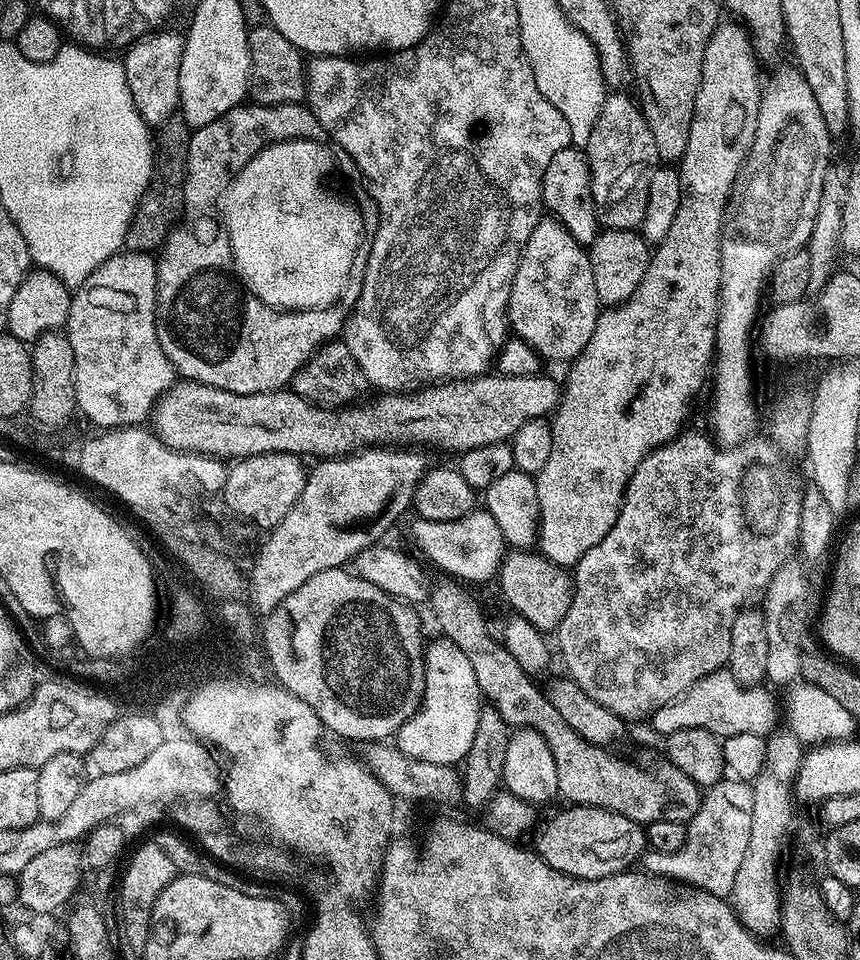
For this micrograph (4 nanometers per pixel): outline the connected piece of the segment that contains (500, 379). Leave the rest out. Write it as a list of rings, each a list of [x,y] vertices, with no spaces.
[[[485,374],[482,376],[474,376],[466,381],[442,382],[437,386],[429,387],[427,390],[419,391],[417,394],[384,394],[372,404],[372,408],[353,407],[351,410],[341,414],[336,410],[327,410],[318,408],[297,396],[291,390],[281,390],[278,392],[263,392],[262,394],[234,394],[230,390],[218,390],[214,386],[206,386],[205,384],[197,384],[195,382],[178,382],[172,386],[157,401],[155,409],[150,417],[150,424],[153,424],[155,435],[160,437],[164,444],[171,448],[177,448],[180,452],[198,452],[204,456],[214,456],[223,458],[228,462],[235,462],[244,459],[246,456],[257,456],[258,454],[266,454],[267,452],[290,452],[293,454],[305,454],[309,452],[315,458],[335,458],[338,456],[346,456],[357,450],[363,450],[369,446],[380,446],[385,442],[404,442],[408,440],[422,440],[424,442],[432,441],[441,444],[444,448],[454,448],[455,453],[462,453],[470,450],[474,446],[486,446],[490,442],[508,442],[527,420],[542,420],[551,417],[557,407],[561,403],[562,388],[556,385],[550,377],[545,374],[537,374],[534,376],[502,376],[499,374]]]

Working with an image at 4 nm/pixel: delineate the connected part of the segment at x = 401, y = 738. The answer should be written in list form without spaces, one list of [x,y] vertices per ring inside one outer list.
[[[437,638],[429,639],[424,649],[424,693],[420,699],[420,708],[397,730],[394,737],[395,747],[410,758],[421,759],[422,762],[459,765],[470,754],[470,745],[474,743],[474,730],[478,730],[478,718],[482,707],[482,697],[478,678],[474,678],[474,669],[466,654],[454,646],[454,642]]]

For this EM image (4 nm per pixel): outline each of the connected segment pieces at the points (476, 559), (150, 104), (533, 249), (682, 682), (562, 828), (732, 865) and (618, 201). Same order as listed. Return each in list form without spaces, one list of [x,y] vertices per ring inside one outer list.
[[[477,510],[470,514],[451,520],[450,522],[434,522],[433,520],[413,519],[412,540],[424,551],[423,559],[449,572],[449,577],[457,581],[488,580],[497,575],[500,561],[506,555],[506,545],[502,530],[498,530],[498,522],[486,510]]]
[[[177,31],[151,33],[131,45],[123,57],[124,73],[131,98],[141,118],[150,126],[160,126],[175,115],[180,103],[181,60],[184,36]]]
[[[541,218],[538,226],[534,226],[534,234],[530,234],[530,242],[526,242],[518,270],[514,274],[514,282],[510,286],[509,329],[519,339],[526,341],[545,361],[571,362],[578,354],[582,354],[586,342],[590,342],[590,334],[594,334],[594,326],[601,311],[598,290],[594,290],[594,270],[589,249],[579,244],[570,230],[566,230],[566,226],[559,224],[555,218]]]
[[[681,431],[680,435],[654,449],[634,470],[624,491],[624,499],[620,502],[620,510],[616,513],[614,526],[598,542],[598,546],[590,546],[586,554],[574,566],[574,583],[570,610],[566,610],[566,618],[562,618],[554,639],[560,643],[558,656],[564,659],[568,667],[567,675],[590,698],[600,704],[611,707],[614,714],[625,718],[651,714],[662,705],[677,700],[694,682],[706,678],[711,672],[721,671],[730,658],[730,640],[734,630],[734,622],[741,616],[747,600],[761,595],[769,582],[778,574],[784,564],[789,563],[791,552],[797,551],[799,542],[799,523],[802,515],[805,482],[784,461],[785,453],[771,439],[752,436],[741,444],[732,444],[729,448],[719,448],[708,436],[700,432]]]
[[[581,804],[565,807],[565,812],[557,814],[553,820],[544,824],[544,829],[536,836],[534,852],[547,862],[554,870],[565,872],[568,876],[582,878],[583,880],[597,880],[613,876],[619,872],[629,871],[632,864],[641,859],[646,852],[646,832],[639,824],[635,824],[630,818],[622,814],[614,814],[610,810],[590,808]]]
[[[719,780],[714,787],[703,793],[698,814],[694,814],[694,818],[687,821],[684,845],[674,854],[649,851],[643,857],[642,864],[657,878],[693,884],[693,889],[709,896],[731,897],[738,868],[742,866],[742,858],[746,858],[746,846],[750,846],[753,806],[751,783]]]
[[[620,92],[605,95],[602,114],[598,118],[598,122],[594,122],[594,130],[590,130],[590,142],[586,145],[586,155],[588,157],[588,165],[590,166],[590,174],[592,175],[592,197],[596,203],[597,221],[599,221],[605,229],[636,230],[639,229],[644,222],[644,215],[646,214],[646,198],[650,198],[650,174],[661,163],[661,158],[658,154],[658,146],[654,142],[654,134],[646,122],[646,118],[644,117],[644,113],[639,103],[637,103],[635,99],[630,100],[624,95],[626,94]]]

